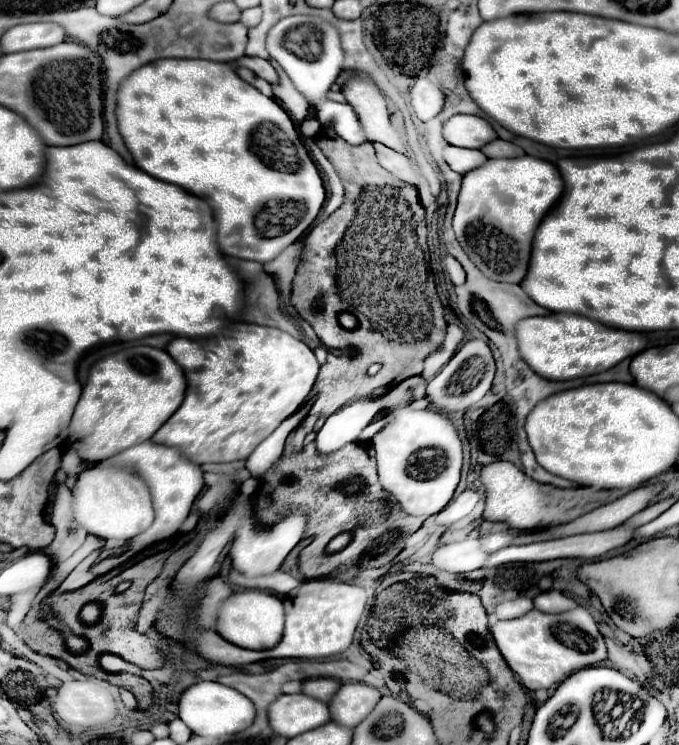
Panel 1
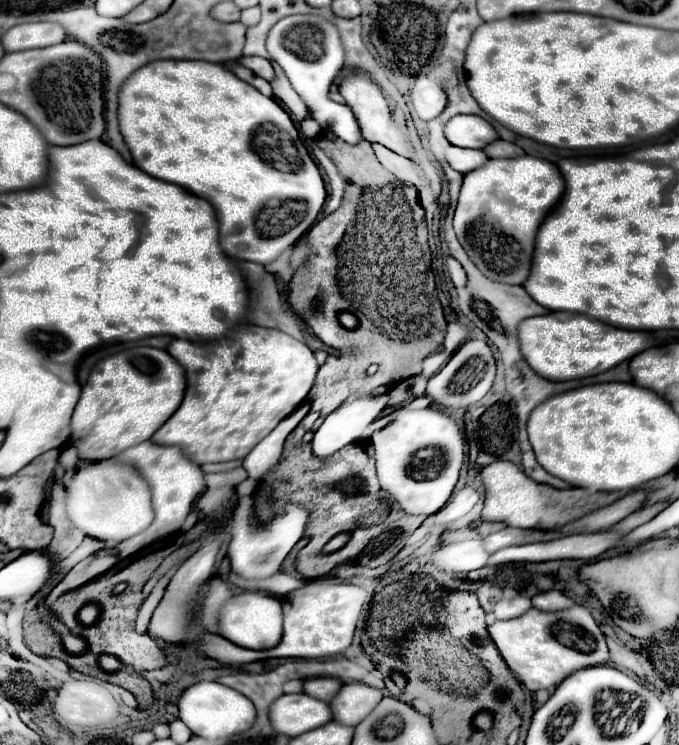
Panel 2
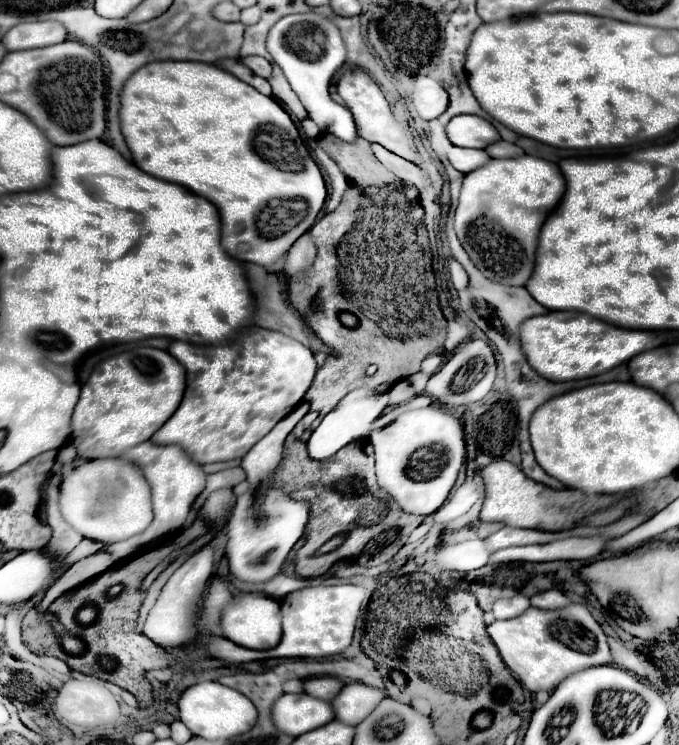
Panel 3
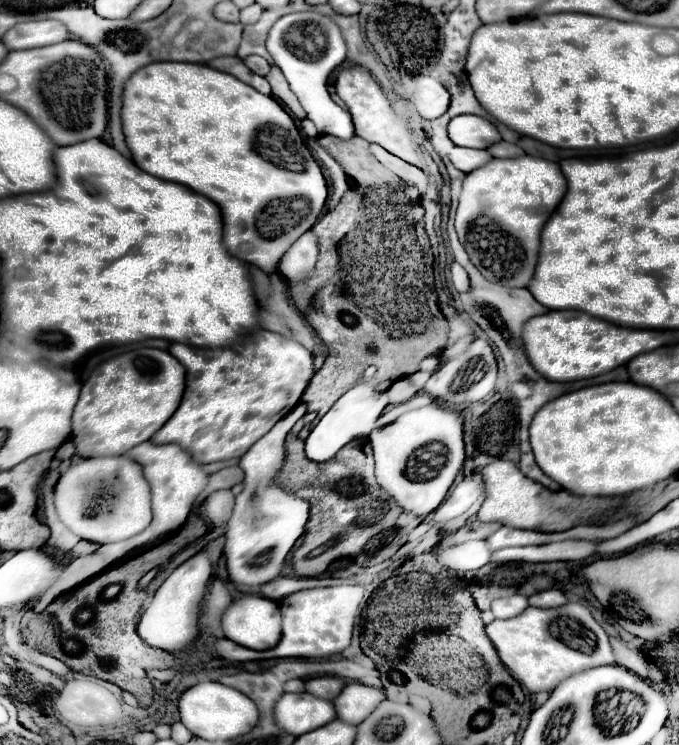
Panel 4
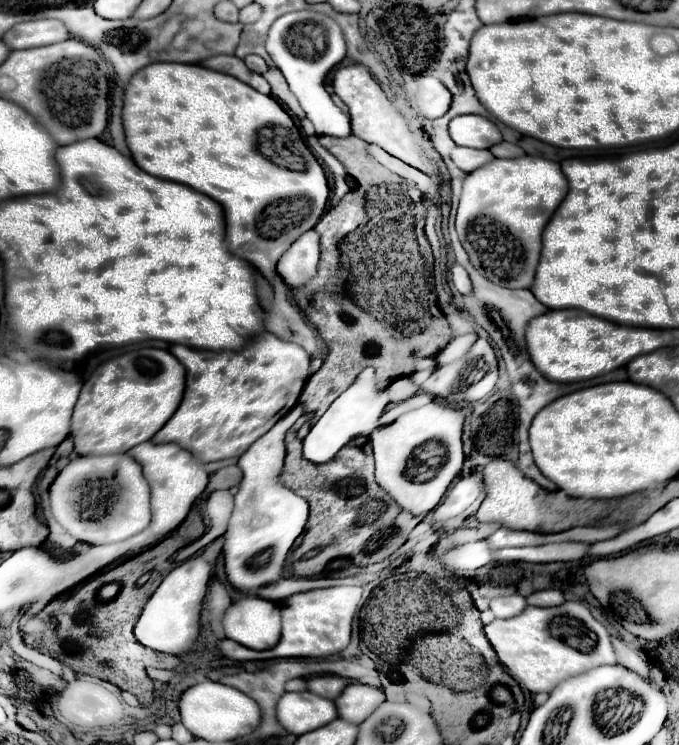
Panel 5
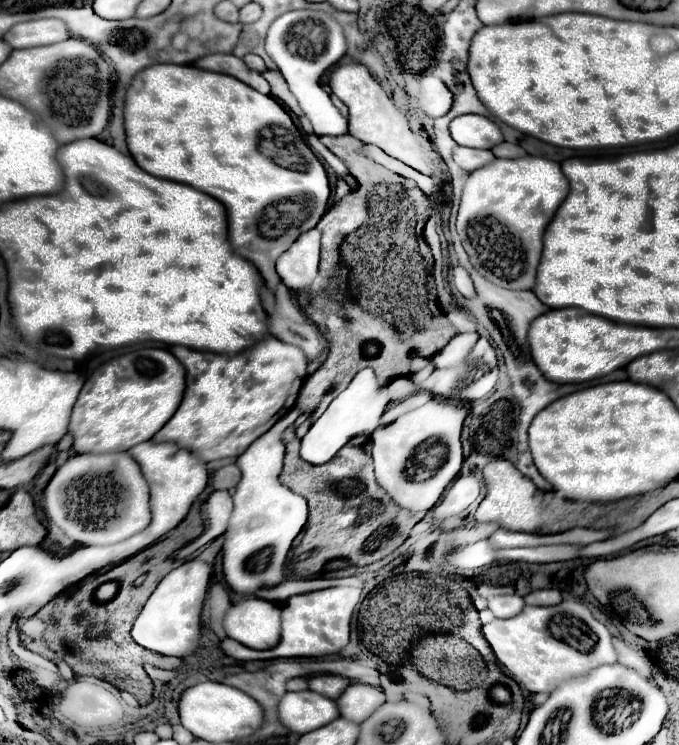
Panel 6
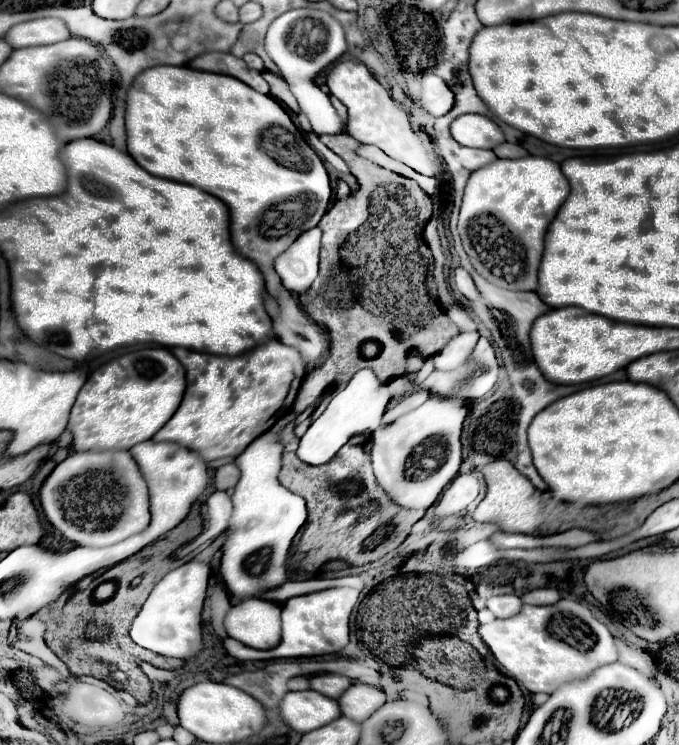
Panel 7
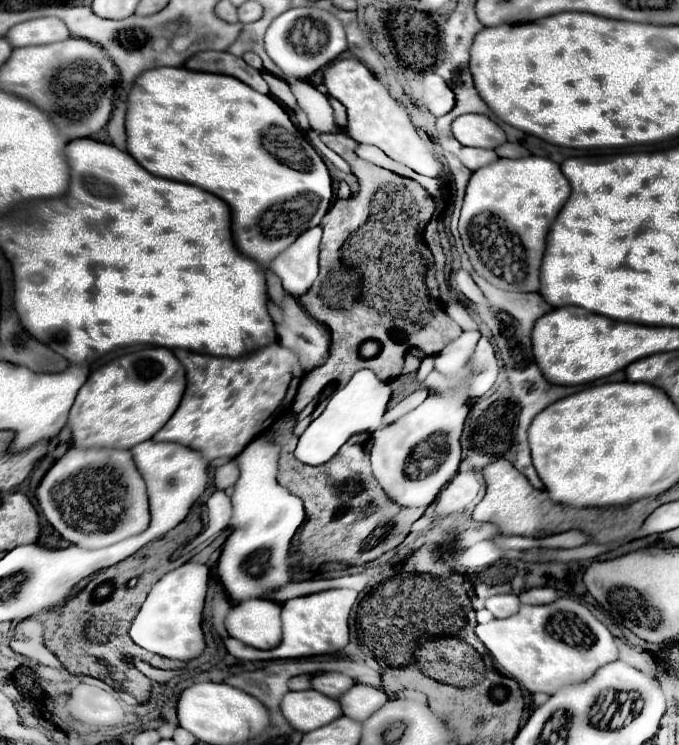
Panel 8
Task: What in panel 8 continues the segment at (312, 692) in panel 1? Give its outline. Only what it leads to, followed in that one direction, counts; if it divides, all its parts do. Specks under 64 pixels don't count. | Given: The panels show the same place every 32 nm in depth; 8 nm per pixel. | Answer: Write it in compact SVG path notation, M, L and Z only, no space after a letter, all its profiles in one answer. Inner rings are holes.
M322 672L312 676L312 688L330 696L330 698L340 698L348 688L352 688L354 680L346 674L340 672Z

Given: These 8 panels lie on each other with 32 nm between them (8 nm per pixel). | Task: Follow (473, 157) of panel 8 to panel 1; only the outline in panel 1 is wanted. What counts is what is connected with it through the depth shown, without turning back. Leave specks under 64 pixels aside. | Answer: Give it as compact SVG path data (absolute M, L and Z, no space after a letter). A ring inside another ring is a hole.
M446 146L444 150L444 160L448 166L458 172L466 174L472 168L480 168L488 158L482 154L482 150L470 150L470 148L458 148L458 146Z

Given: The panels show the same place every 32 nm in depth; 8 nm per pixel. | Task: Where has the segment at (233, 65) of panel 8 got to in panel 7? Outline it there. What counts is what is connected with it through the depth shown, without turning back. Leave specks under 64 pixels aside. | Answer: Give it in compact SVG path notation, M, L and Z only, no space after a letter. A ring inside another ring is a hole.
M204 52L204 54L196 56L196 58L192 58L188 62L188 66L194 68L194 70L218 72L218 74L234 76L234 78L242 80L244 84L252 86L254 90L258 90L262 94L268 94L268 84L262 78L262 74L252 70L252 68L248 68L242 58L236 58L230 52Z

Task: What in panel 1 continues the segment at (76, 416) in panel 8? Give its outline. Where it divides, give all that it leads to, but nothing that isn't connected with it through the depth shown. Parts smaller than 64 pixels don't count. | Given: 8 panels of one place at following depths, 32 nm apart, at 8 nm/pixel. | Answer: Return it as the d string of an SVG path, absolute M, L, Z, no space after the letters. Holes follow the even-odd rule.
M150 346L124 350L98 360L90 368L88 382L70 422L70 446L90 464L150 440L184 400L184 372L166 350Z

